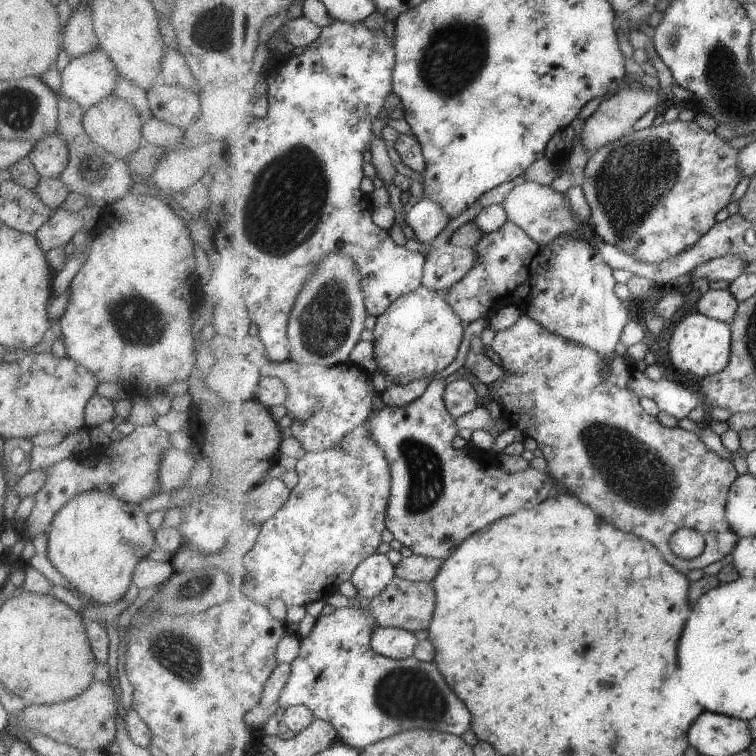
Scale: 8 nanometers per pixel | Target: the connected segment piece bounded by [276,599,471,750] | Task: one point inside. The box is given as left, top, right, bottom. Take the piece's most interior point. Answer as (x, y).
(366, 696)

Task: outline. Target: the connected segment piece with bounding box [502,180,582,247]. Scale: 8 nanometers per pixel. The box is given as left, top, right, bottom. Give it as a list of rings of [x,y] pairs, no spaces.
[[[525,181],[513,187],[502,202],[505,212],[509,216],[508,220],[521,226],[537,241],[537,246],[541,244],[553,244],[553,240],[561,234],[574,232],[580,229],[582,224],[569,206],[567,197],[563,192],[557,192],[551,185],[539,184],[535,181]]]

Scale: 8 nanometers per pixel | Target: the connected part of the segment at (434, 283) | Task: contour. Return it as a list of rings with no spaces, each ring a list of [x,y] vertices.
[[[450,241],[437,248],[426,250],[423,286],[445,292],[461,282],[477,264],[477,248],[459,248]]]

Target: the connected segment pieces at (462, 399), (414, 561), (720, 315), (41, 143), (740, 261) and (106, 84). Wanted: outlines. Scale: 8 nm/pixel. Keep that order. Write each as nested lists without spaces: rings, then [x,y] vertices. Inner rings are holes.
[[[461,379],[449,383],[444,394],[445,402],[451,416],[459,420],[462,416],[473,412],[479,404],[479,394],[469,379]]]
[[[412,554],[396,565],[396,575],[413,582],[432,583],[443,568],[443,563],[443,560],[437,558]]]
[[[729,289],[709,290],[697,301],[694,309],[709,318],[729,323],[730,325],[737,314],[739,300],[729,292]]]
[[[58,134],[45,136],[33,144],[28,152],[40,178],[57,178],[69,160],[69,149]]]
[[[725,255],[711,260],[707,260],[705,264],[697,266],[691,273],[697,278],[707,278],[707,280],[726,280],[733,282],[737,276],[745,273],[747,268],[747,260],[741,256]]]
[[[95,48],[72,58],[60,73],[58,94],[77,104],[81,110],[107,98],[113,92],[118,72],[106,52]]]

